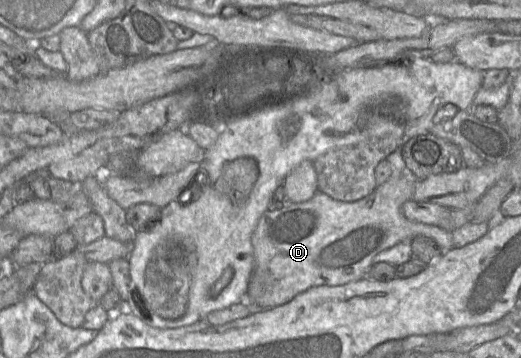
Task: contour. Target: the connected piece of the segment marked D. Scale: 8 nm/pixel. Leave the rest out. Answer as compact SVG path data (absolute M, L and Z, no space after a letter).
M408 171L400 175L399 177L392 177L390 180L378 185L372 193L364 198L356 201L345 202L333 199L327 194L317 191L312 198L305 202L295 203L288 201L288 205L281 209L268 209L260 217L256 229L252 234L252 246L254 249L254 270L248 283L247 301L253 304L255 308L270 308L278 305L282 305L296 295L314 287L314 286L338 286L347 284L349 282L361 279L368 275L368 271L372 266L373 258L381 251L388 249L395 244L402 241L410 241L411 239L423 235L435 239L443 248L443 253L453 248L452 232L449 232L437 225L425 224L409 220L402 213L402 205L412 198L415 184L417 179Z

